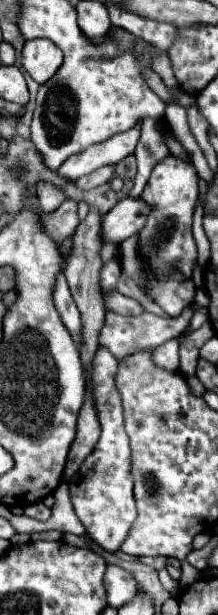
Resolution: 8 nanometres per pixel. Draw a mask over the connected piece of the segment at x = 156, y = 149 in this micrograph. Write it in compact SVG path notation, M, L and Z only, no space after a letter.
M143 119L141 137L139 137L139 143L135 149L139 171L137 171L137 177L133 181L133 189L129 191L129 197L141 197L141 191L143 191L153 167L169 155L171 155L171 151L167 147L163 135L157 131L157 121Z

